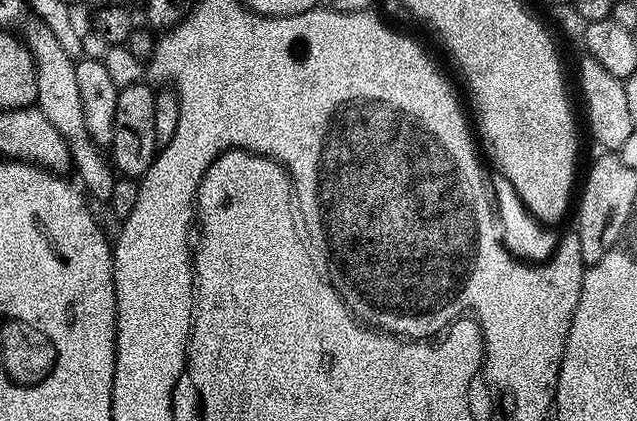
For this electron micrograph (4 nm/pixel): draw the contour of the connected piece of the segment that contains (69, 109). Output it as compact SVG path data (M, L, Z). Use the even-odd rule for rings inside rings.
M30 17L26 23L24 34L26 48L34 58L36 69L36 93L38 94L37 107L52 121L56 133L64 137L70 150L70 161L73 170L78 170L77 182L84 188L85 194L91 200L102 199L108 201L112 197L112 187L116 178L115 168L111 160L106 159L103 152L94 144L92 137L88 137L88 129L84 125L84 105L80 105L80 88L76 82L75 59L68 57L67 51L60 46L60 41L37 17Z

